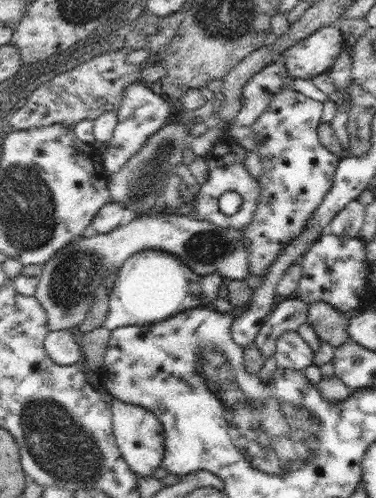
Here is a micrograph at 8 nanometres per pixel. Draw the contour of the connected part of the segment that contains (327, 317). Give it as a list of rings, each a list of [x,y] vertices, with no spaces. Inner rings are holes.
[[[312,302],[308,305],[307,323],[313,327],[318,339],[331,347],[338,348],[346,343],[349,319],[348,313],[342,313],[328,302]]]

